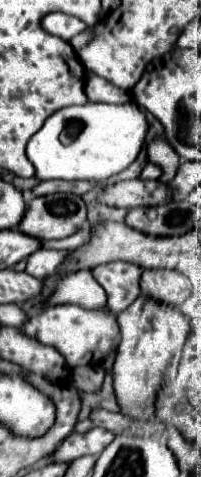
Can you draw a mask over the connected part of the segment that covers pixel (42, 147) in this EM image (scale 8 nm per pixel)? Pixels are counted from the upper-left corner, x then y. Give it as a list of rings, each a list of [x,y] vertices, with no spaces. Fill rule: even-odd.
[[[129,100],[125,104],[105,104],[105,102],[87,102],[83,106],[67,106],[49,116],[39,132],[31,136],[27,144],[27,158],[33,162],[39,180],[107,180],[123,172],[143,150],[145,138],[149,132],[149,122],[145,112],[137,102]],[[61,134],[71,134],[71,144],[61,144]]]

